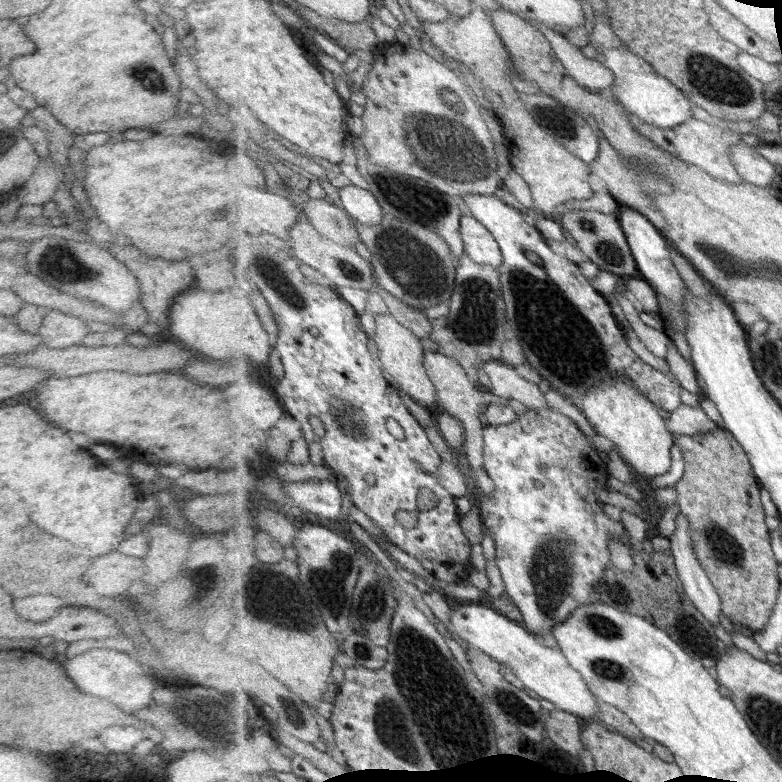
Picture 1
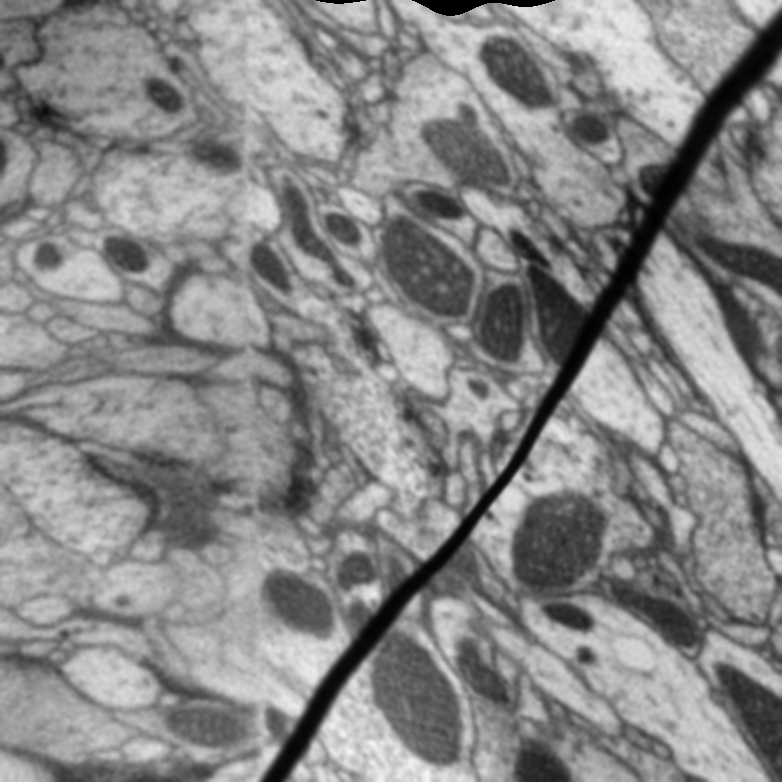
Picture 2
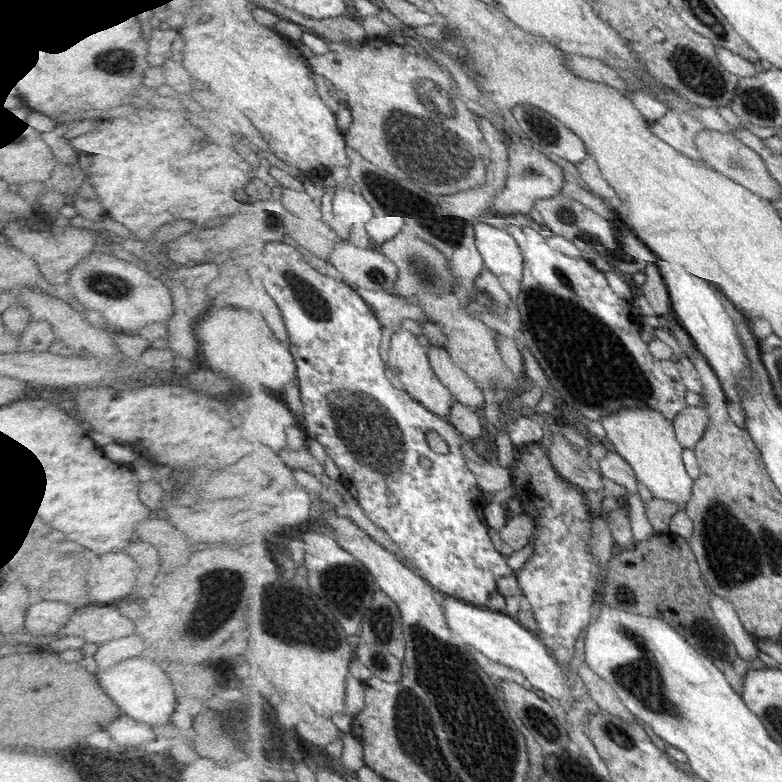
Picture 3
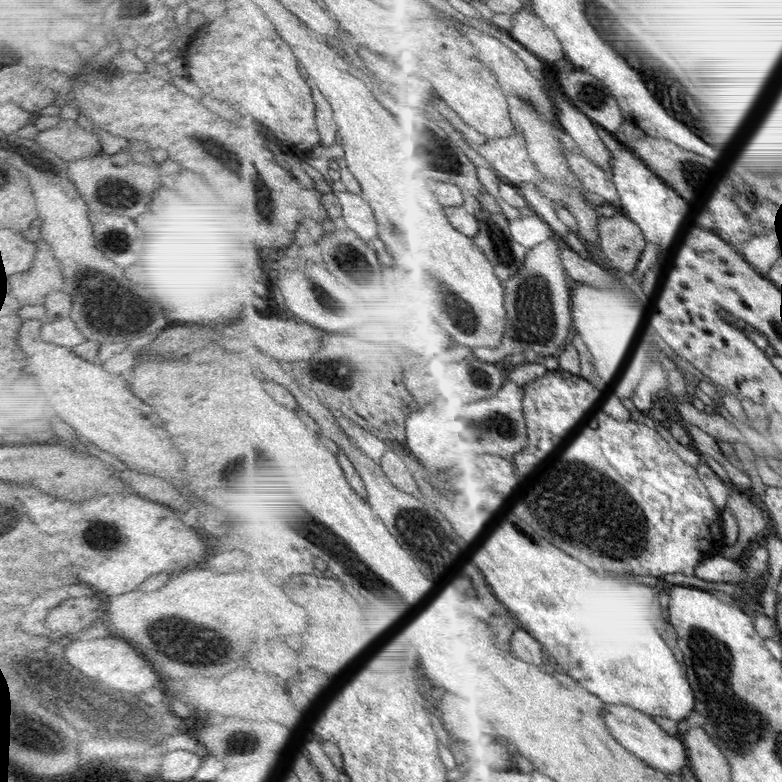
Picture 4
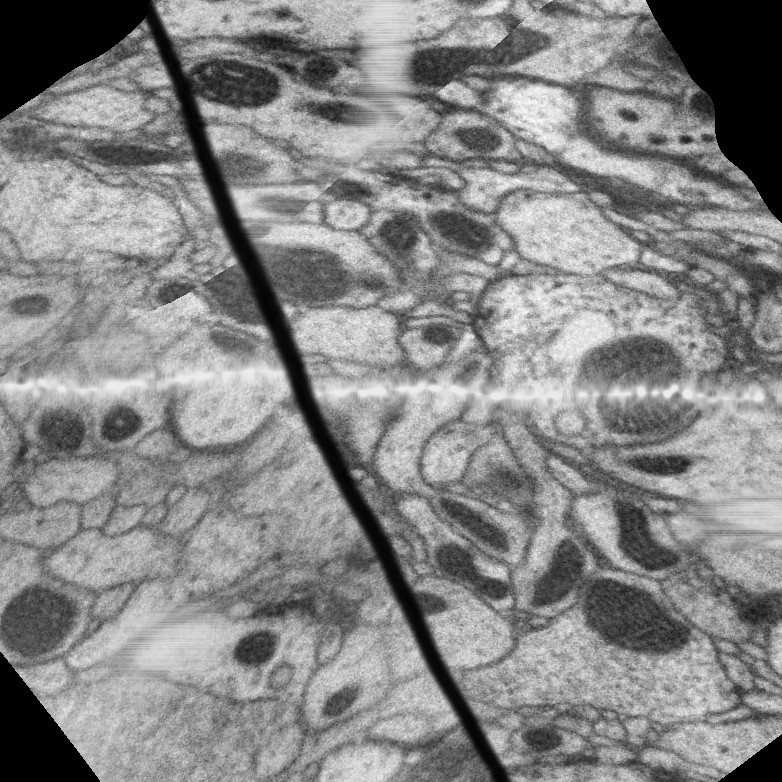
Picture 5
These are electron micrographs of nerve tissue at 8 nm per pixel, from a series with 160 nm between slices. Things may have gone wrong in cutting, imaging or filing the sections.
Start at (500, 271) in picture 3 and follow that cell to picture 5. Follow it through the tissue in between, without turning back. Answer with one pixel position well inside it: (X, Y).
(345, 213)

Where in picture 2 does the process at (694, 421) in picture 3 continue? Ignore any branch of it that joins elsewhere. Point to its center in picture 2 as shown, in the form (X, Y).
(713, 431)

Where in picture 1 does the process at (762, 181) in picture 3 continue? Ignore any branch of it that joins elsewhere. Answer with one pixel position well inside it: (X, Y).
(755, 169)

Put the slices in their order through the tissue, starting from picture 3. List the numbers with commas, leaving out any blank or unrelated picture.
3, 1, 2, 5, 4

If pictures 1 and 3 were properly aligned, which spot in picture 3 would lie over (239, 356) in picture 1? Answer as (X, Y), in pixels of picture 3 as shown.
(254, 360)

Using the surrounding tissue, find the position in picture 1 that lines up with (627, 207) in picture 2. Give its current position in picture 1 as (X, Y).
(601, 190)

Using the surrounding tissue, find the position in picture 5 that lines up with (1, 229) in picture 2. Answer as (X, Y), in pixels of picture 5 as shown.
(8, 483)

